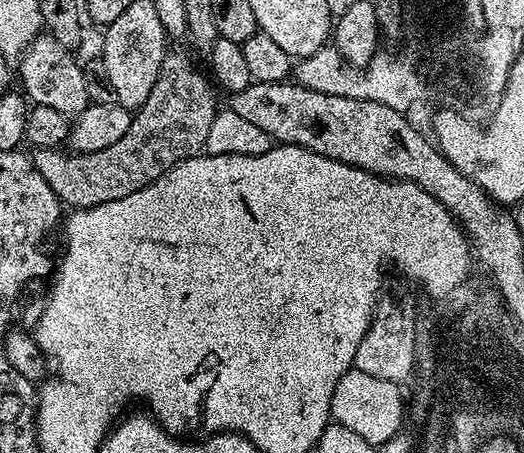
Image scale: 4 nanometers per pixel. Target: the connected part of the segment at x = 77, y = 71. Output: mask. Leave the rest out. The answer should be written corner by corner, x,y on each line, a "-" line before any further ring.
46,31
31,40
17,62
17,77
23,80
21,89
31,105
54,107
69,119
77,118
81,111
85,111
89,104
89,91
85,91
83,65
75,62
75,56
72,50
57,43
57,39
53,39

